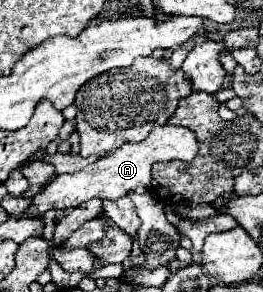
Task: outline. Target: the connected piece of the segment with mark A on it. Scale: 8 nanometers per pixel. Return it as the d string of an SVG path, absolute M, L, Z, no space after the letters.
M162 125L156 127L146 141L142 143L126 143L122 145L122 149L116 149L114 153L98 159L96 163L76 171L76 173L64 173L64 175L56 175L52 177L50 183L44 185L44 189L32 199L32 207L30 211L24 213L24 217L44 217L44 213L52 207L56 209L74 209L84 201L90 201L92 197L98 199L120 199L124 197L128 191L136 191L136 193L148 193L148 175L150 175L150 167L156 161L192 161L198 153L198 141L196 135L180 125Z

